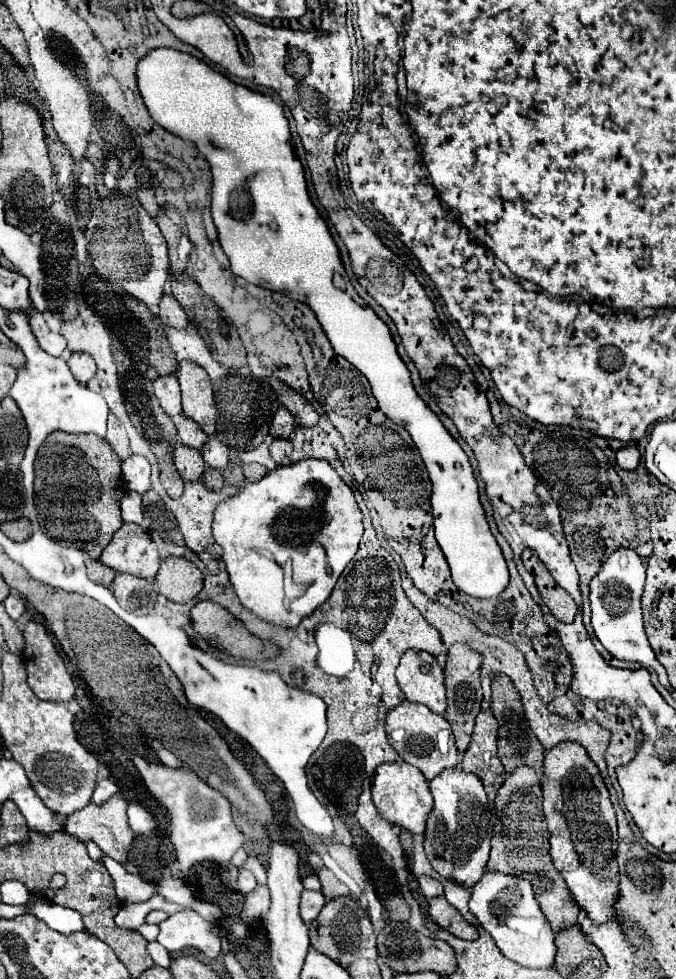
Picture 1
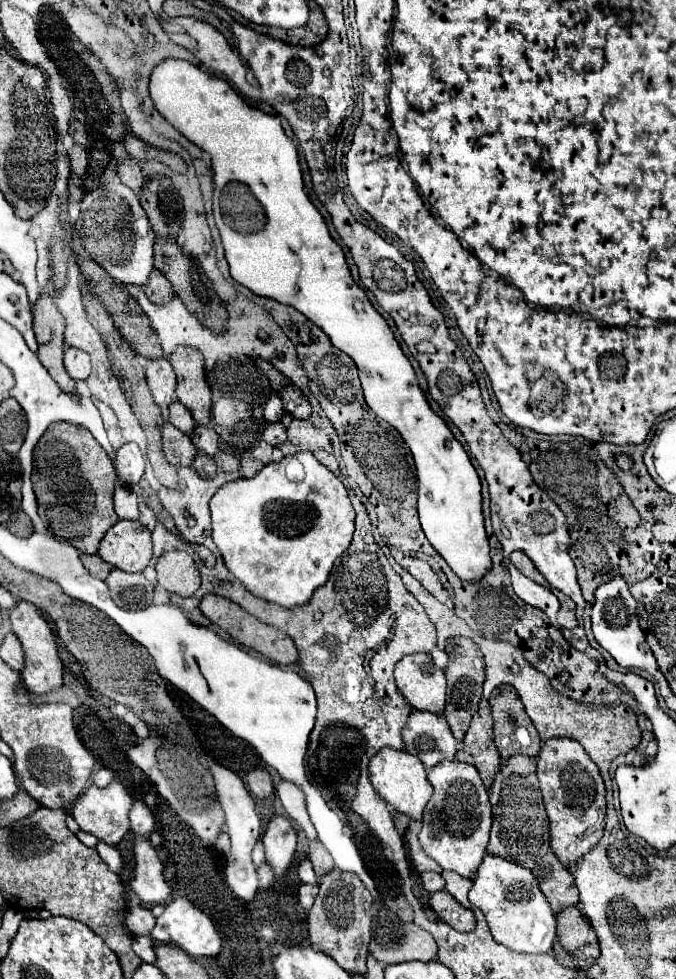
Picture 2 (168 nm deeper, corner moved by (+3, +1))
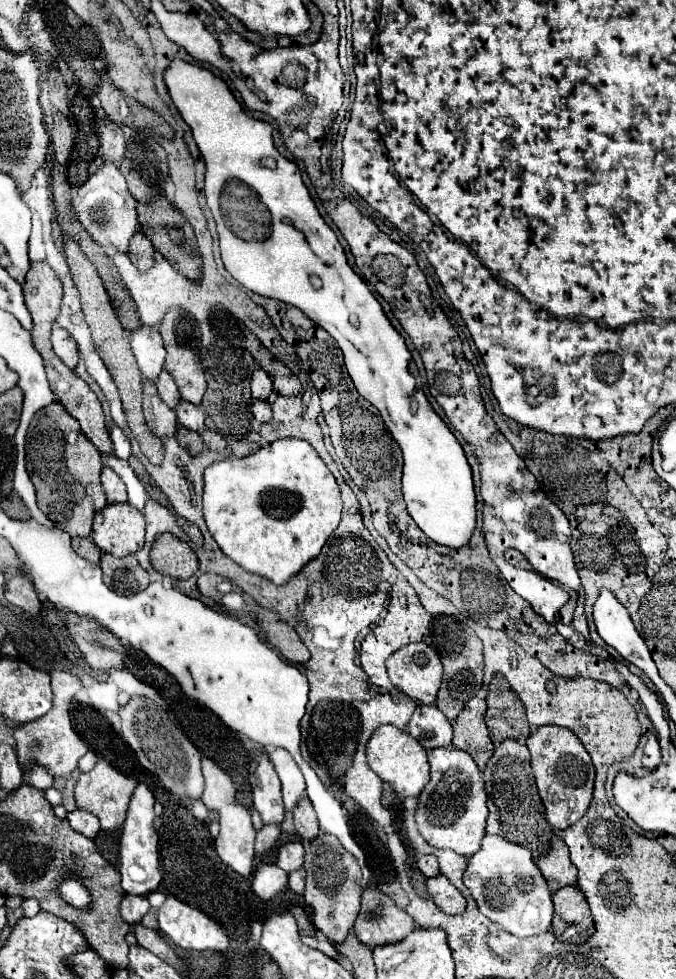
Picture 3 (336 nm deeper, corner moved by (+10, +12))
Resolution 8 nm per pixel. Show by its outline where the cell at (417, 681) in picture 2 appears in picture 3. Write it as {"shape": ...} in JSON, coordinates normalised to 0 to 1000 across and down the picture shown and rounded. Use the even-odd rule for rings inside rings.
{"shape":[[[602,658],[572,672],[572,686],[584,703],[620,719],[641,719],[652,701],[652,674],[646,666],[626,658]]]}

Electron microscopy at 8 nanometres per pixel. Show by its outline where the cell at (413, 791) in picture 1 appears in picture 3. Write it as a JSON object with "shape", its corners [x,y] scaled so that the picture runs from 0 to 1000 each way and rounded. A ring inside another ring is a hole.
{"shape":[[[564,742],[552,748],[549,756],[543,758],[543,778],[546,784],[567,799],[578,801],[593,815],[617,815],[629,805],[629,801],[635,799],[635,780],[629,764],[620,762],[617,756],[608,754],[602,748],[584,742]]]}

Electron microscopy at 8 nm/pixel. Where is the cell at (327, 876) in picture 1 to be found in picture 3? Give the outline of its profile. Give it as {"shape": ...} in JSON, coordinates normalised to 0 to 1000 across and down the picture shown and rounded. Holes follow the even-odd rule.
{"shape":[[[451,815],[442,825],[436,825],[436,846],[439,852],[448,856],[448,860],[460,860],[472,854],[472,840],[466,834],[466,827],[460,825],[460,819]]]}

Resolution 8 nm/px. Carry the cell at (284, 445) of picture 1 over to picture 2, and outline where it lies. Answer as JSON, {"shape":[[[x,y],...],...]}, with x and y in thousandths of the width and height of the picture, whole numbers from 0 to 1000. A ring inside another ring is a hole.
{"shape":[[[405,432],[405,434],[396,434],[391,438],[391,450],[399,453],[399,455],[414,455],[423,450],[423,436],[414,434],[414,432]]]}

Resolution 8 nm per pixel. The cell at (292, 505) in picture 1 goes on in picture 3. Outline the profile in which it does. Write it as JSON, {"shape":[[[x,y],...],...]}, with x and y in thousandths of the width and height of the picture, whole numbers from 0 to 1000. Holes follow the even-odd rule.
{"shape":[[[419,447],[383,458],[362,468],[336,468],[303,480],[300,525],[324,560],[359,582],[416,599],[472,568],[478,556],[504,533],[504,503],[496,486],[451,449]]]}

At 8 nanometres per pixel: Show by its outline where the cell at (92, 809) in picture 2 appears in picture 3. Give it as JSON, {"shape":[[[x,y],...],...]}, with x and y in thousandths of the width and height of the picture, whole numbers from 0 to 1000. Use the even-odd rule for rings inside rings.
{"shape":[[[146,776],[135,789],[117,793],[117,797],[111,801],[111,819],[114,819],[117,827],[129,827],[129,829],[141,831],[146,836],[152,848],[167,848],[167,846],[182,844],[188,823],[191,823],[200,803],[203,803],[203,799],[197,795],[188,795],[179,789],[173,789],[158,776]]]}

